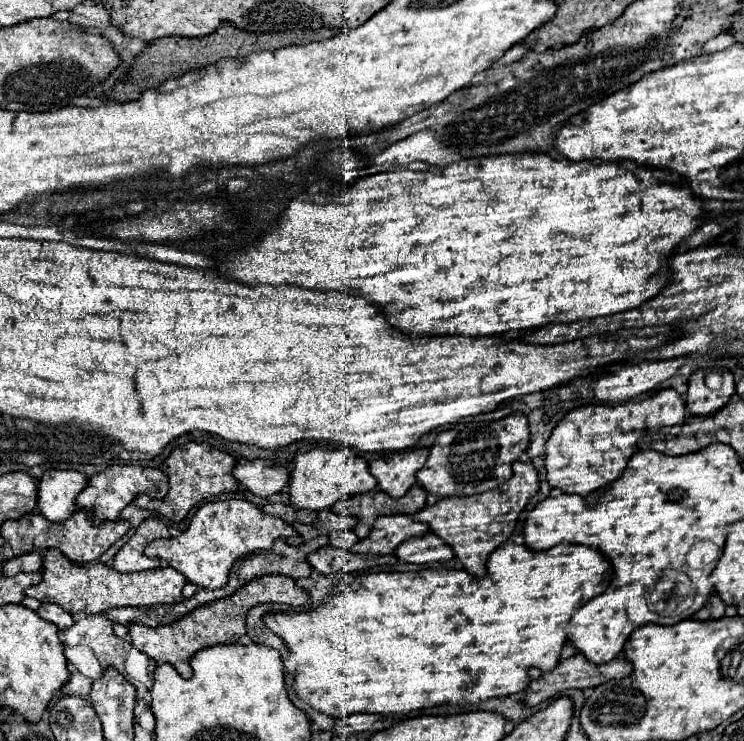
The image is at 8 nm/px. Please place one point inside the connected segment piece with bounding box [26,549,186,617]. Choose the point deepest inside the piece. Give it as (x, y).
(80, 589)

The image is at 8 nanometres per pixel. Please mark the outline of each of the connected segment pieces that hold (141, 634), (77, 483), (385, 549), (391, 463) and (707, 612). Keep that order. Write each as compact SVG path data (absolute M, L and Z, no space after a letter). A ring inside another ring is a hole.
M262 575L240 587L234 595L206 603L196 607L194 611L186 613L182 619L170 623L170 625L160 625L160 627L144 627L140 623L132 623L128 627L130 643L138 651L146 653L150 659L156 663L170 663L182 677L190 677L190 657L206 647L220 645L220 643L236 643L244 633L246 633L246 613L250 607L258 603L286 603L286 605L306 605L310 603L310 597L306 591L302 591L294 579L284 577L284 575Z
M48 469L38 485L38 509L48 521L62 523L76 511L76 497L88 485L80 471Z
M390 515L390 517L380 517L374 523L374 531L382 529L382 537L374 539L366 537L362 541L358 541L352 547L352 553L372 553L372 555L390 555L394 553L394 549L410 539L410 537L420 537L424 533L428 533L428 525L426 523L416 523L412 521L410 515Z
M408 449L396 451L370 463L370 473L376 477L378 487L390 497L404 497L406 491L416 483L416 473L424 467L430 451Z
M714 593L714 595L710 597L710 601L708 601L700 611L696 611L694 619L700 619L700 621L708 621L708 619L722 619L722 617L724 617L724 609L726 609L724 601Z

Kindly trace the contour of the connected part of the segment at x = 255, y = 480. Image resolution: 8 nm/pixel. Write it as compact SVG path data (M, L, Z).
M254 459L248 463L238 463L234 467L234 477L246 485L246 489L254 495L274 495L280 493L290 479L290 471L286 467L278 467L272 461Z

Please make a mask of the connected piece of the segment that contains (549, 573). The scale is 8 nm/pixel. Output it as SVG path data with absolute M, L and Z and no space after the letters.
M504 543L504 545L500 545L500 549L496 549L496 551L490 555L490 559L488 559L488 573L486 573L484 577L472 577L472 575L466 573L466 571L454 571L454 569L446 569L446 571L422 569L422 571L418 571L418 573L368 573L368 575L356 577L356 579L352 579L352 581L340 581L340 583L336 583L334 589L332 589L332 593L324 599L324 603L322 603L320 607L312 609L312 611L306 611L306 613L266 613L266 615L262 617L262 621L264 621L264 625L266 625L274 635L278 635L280 639L284 639L286 647L288 647L290 653L294 655L294 659L296 659L294 691L296 691L296 695L298 695L304 703L308 703L312 709L316 709L316 711L320 711L320 713L326 713L326 715L330 715L330 717L350 717L350 715L354 715L354 713L378 713L378 715L397 714L402 715L404 719L430 715L444 716L444 711L441 711L441 706L443 706L444 703L461 706L468 703L475 704L478 703L478 701L486 701L486 699L492 699L492 697L506 697L506 695L514 695L514 693L522 693L522 691L528 687L528 683L530 683L530 679L528 679L528 669L530 669L530 667L538 667L538 669L542 669L542 671L552 671L552 669L558 665L558 661L560 661L560 651L562 651L563 647L565 645L572 645L572 643L568 641L566 627L568 627L568 621L572 619L574 611L576 611L578 607L582 607L586 601L590 601L592 597L598 597L600 593L604 593L604 589L606 589L606 585L608 585L610 579L612 579L612 563L610 563L600 551L596 551L596 549L588 549L588 547L584 547L584 545L556 545L556 547L548 549L548 551L532 553L532 551L530 551L528 547L524 547L524 545Z

